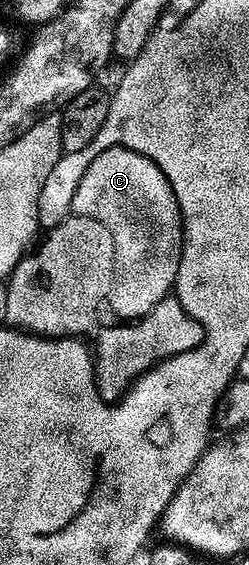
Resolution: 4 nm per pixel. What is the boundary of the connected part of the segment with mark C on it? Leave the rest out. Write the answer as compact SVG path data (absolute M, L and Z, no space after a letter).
M125 150L106 151L90 171L88 179L82 179L82 187L76 189L78 199L72 199L71 212L95 219L106 227L114 246L114 272L122 271L122 314L136 315L147 312L150 304L161 298L173 279L178 260L179 222L177 208L166 180L150 163Z

